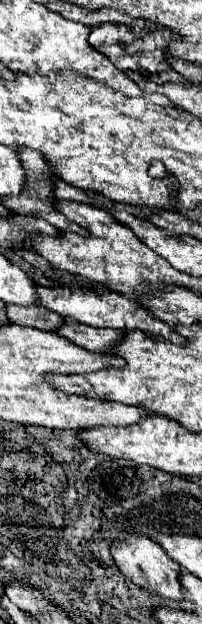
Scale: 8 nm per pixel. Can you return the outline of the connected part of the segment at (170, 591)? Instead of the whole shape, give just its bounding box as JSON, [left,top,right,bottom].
[112,535,184,601]

